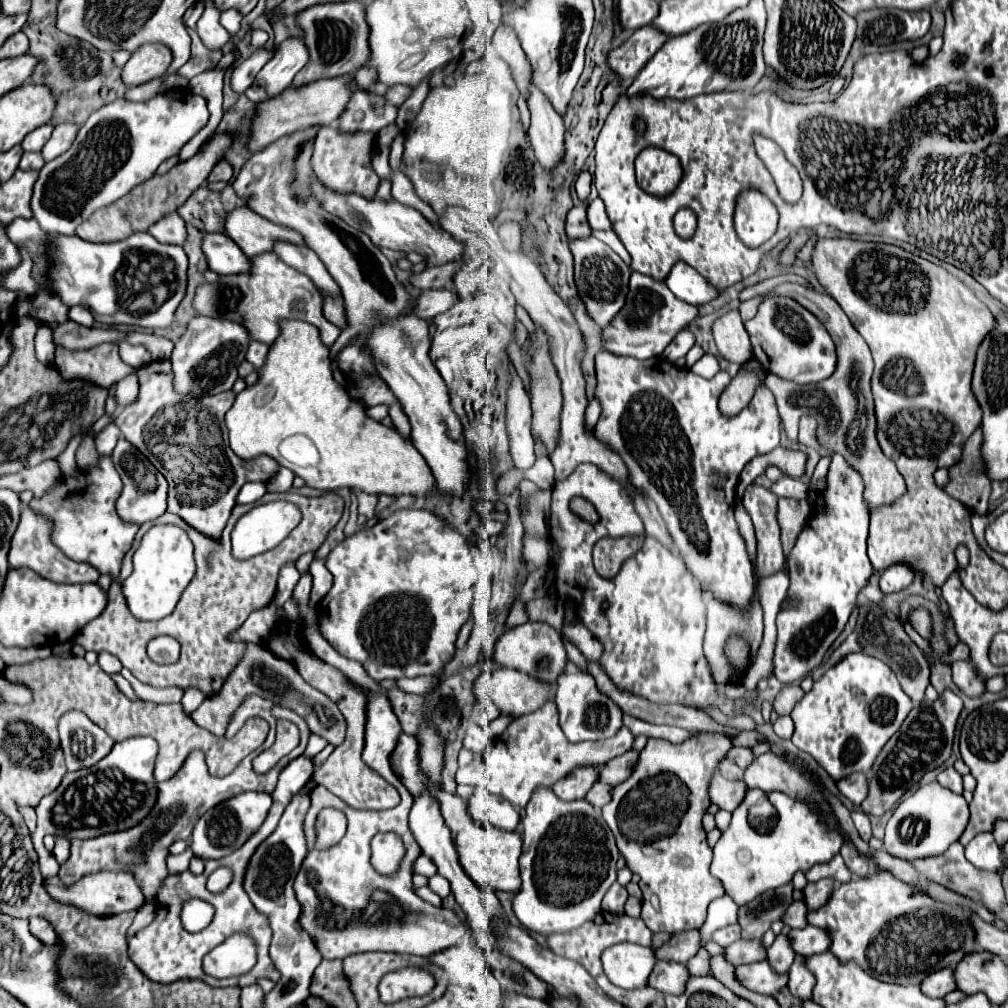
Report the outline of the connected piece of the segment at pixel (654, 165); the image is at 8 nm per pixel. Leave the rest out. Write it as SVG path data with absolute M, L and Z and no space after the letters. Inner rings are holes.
M655 146L645 148L637 156L635 170L639 186L653 196L671 194L683 176L681 162L671 152Z

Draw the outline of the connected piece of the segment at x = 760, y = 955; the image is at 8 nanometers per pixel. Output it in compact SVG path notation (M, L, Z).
M737 940L735 944L725 948L723 956L729 964L739 966L739 964L765 960L765 948L761 946L759 940Z

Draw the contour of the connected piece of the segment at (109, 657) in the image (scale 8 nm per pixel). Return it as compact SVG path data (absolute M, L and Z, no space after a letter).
M101 652L99 654L99 666L107 672L107 674L115 674L115 672L119 672L123 666L121 666L121 662L113 656L113 654L109 654L109 652Z

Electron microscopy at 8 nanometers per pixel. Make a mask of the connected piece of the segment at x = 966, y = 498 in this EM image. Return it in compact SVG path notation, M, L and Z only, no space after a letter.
M977 428L965 442L961 460L949 468L949 482L943 486L943 490L975 514L987 514L991 480L983 474L979 452L981 430Z

